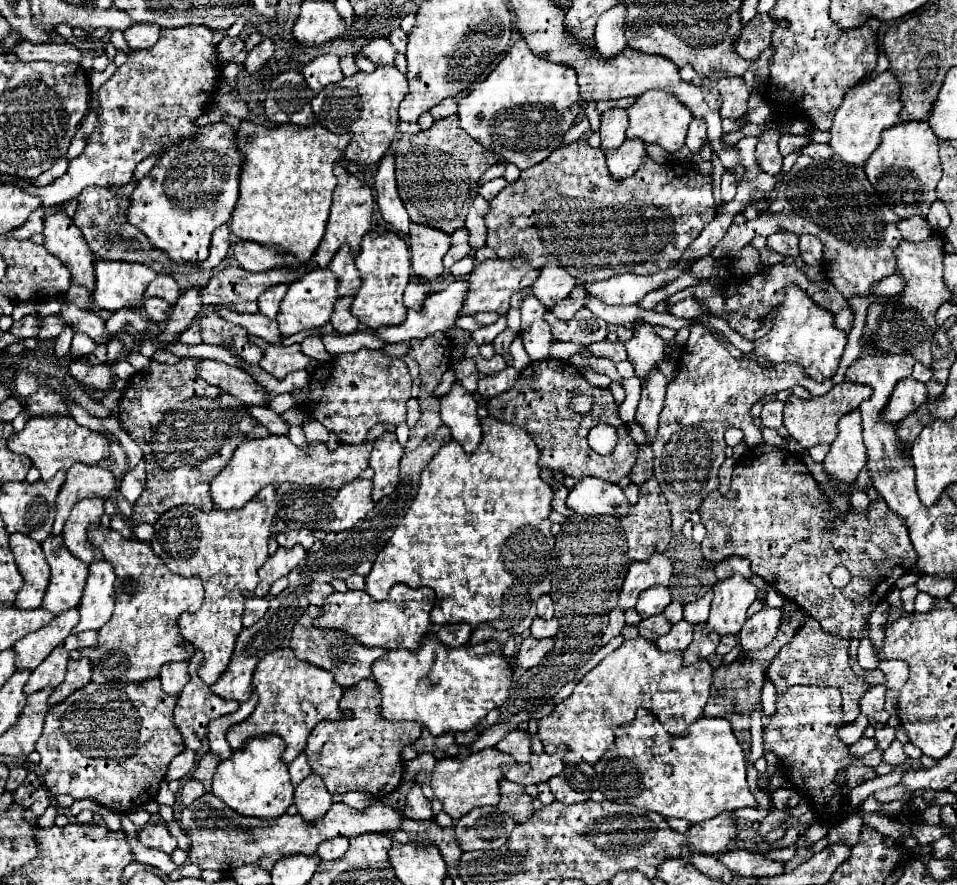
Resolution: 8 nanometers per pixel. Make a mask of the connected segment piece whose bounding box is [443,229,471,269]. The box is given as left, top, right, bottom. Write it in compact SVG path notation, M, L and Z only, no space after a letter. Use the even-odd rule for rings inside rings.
M459 229L459 231L455 231L455 235L451 235L451 249L447 251L447 255L443 259L445 269L449 269L453 263L457 263L459 259L463 259L463 257L467 257L471 253L467 237L469 237L467 229Z

